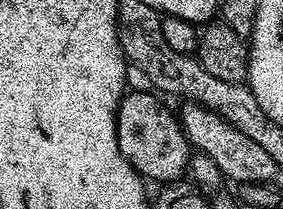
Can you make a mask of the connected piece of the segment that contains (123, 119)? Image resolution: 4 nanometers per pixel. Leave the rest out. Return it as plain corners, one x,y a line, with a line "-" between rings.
141,90
126,93
117,106
119,152
136,168
142,179
150,183
177,182
191,166
189,137
185,135
178,115
174,111
172,114
156,93
148,93

